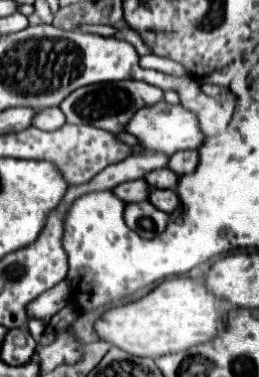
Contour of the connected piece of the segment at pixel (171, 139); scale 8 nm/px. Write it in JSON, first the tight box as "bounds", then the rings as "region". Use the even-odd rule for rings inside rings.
{"bounds":[126,104,206,154],"region":[[[154,104],[150,108],[144,108],[142,112],[138,112],[138,116],[134,116],[134,120],[130,120],[130,128],[126,128],[126,132],[134,134],[140,142],[142,148],[158,148],[160,152],[166,154],[174,154],[180,150],[198,150],[202,146],[202,142],[206,142],[206,134],[200,128],[198,116],[184,108],[182,104]]]}

